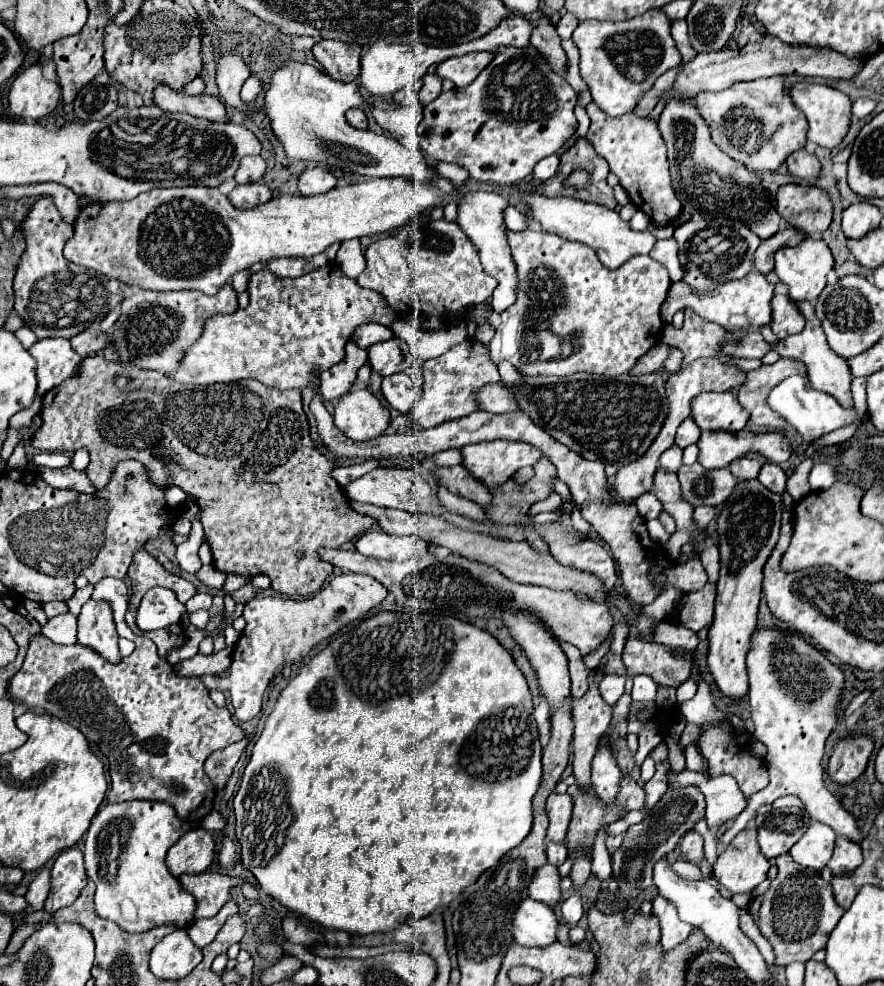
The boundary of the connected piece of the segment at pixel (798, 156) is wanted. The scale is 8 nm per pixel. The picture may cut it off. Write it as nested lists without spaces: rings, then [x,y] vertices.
[[[805,149],[795,151],[793,155],[789,155],[789,159],[785,161],[789,167],[789,173],[795,177],[817,177],[819,175],[819,161],[813,153],[807,153]]]

